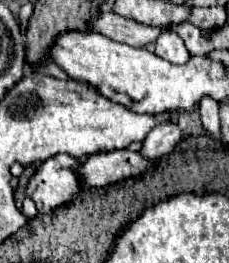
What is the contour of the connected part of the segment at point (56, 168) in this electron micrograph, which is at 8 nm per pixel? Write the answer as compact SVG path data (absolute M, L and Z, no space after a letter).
M56 154L36 168L28 182L28 196L36 202L40 212L54 210L54 206L74 200L74 194L80 190L80 178L74 174L74 166L78 166L74 156Z

